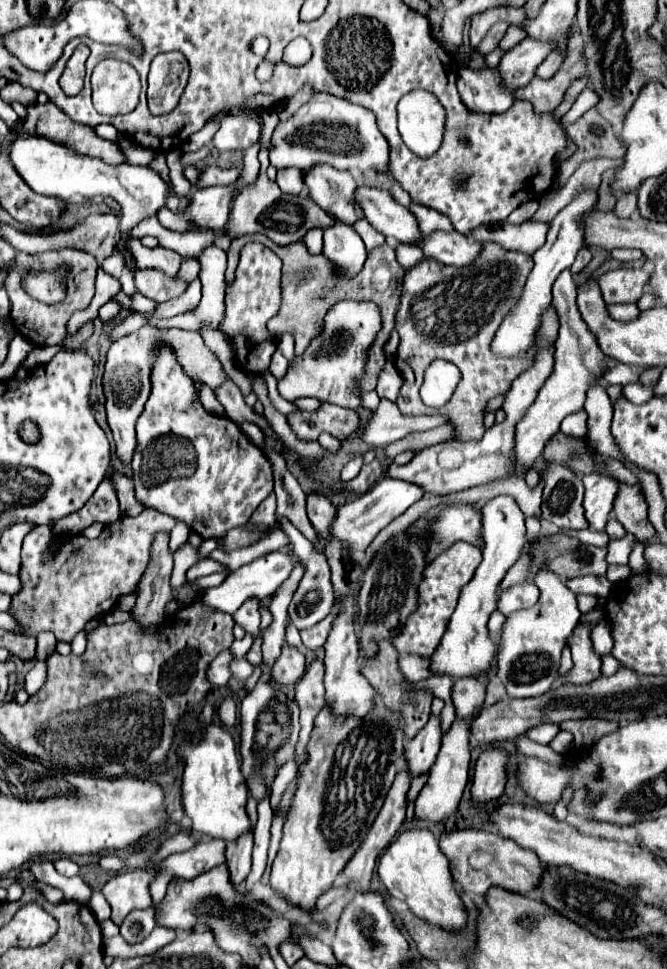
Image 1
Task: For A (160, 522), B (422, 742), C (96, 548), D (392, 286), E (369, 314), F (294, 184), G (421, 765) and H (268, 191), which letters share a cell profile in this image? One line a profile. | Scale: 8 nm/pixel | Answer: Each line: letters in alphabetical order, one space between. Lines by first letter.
A C
B G
D
E
F
H

